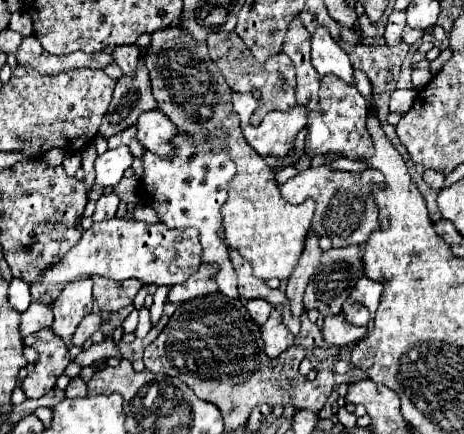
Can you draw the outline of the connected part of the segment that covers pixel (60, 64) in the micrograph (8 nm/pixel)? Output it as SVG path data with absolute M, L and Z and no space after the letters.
M35 36L23 38L23 44L19 46L17 52L17 62L19 66L27 66L37 70L39 74L57 74L73 68L105 68L107 64L113 62L113 56L107 52L71 52L63 56L55 56L43 50L39 40Z

